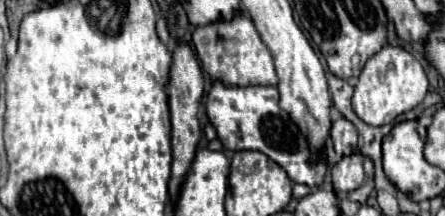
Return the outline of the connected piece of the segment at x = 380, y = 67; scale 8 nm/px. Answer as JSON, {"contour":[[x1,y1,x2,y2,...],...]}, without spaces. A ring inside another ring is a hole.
{"contour":[[385,45,371,59,367,59,353,93,353,111,359,119,371,125,393,123,401,113,415,109,427,95,427,75,421,63,403,47]]}

